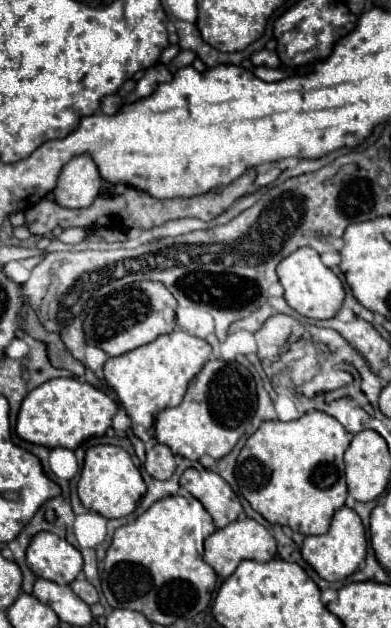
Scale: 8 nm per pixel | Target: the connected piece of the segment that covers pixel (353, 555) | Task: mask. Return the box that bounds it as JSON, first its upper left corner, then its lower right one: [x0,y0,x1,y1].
[301,506,367,582]

